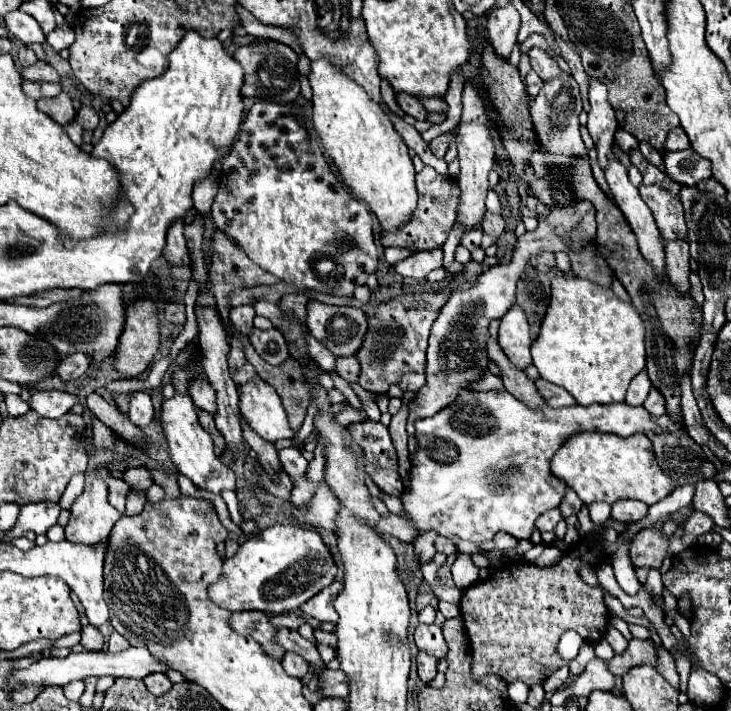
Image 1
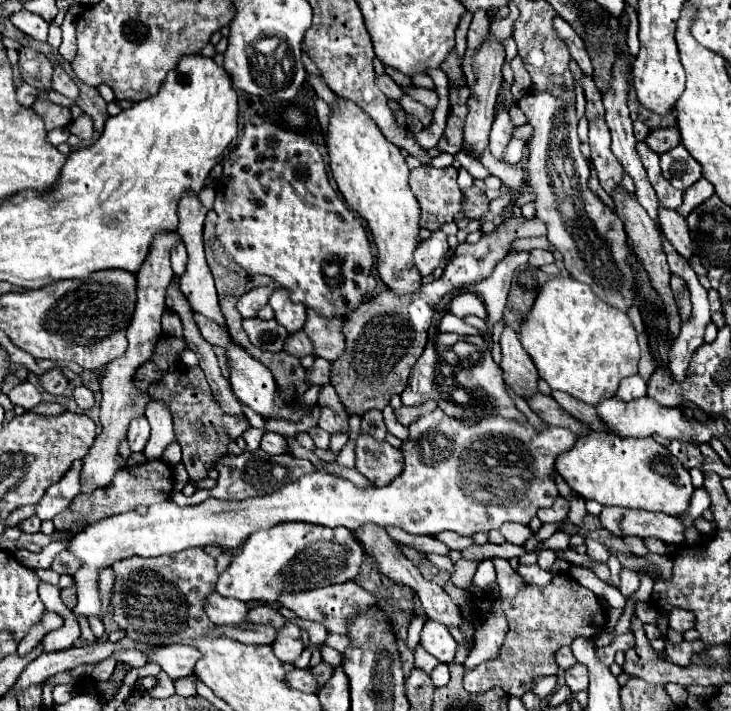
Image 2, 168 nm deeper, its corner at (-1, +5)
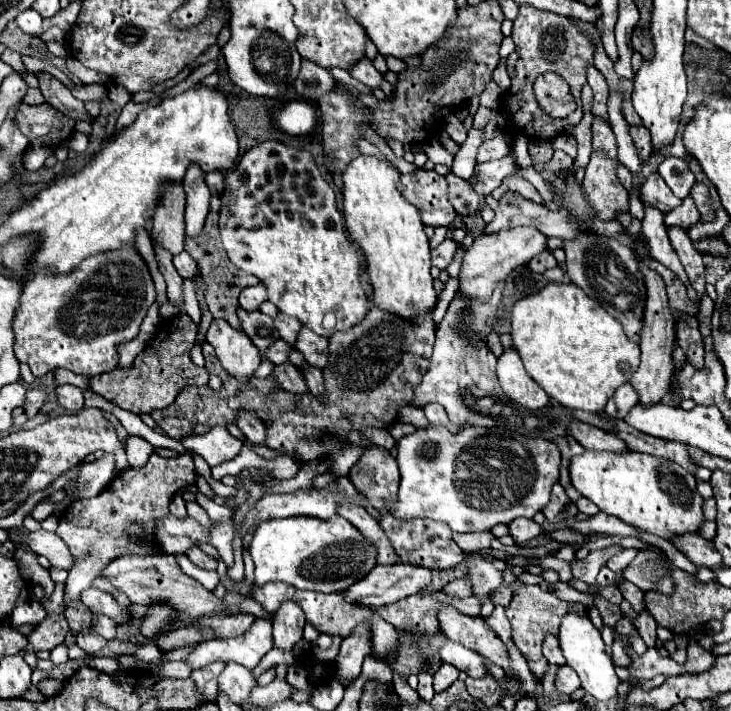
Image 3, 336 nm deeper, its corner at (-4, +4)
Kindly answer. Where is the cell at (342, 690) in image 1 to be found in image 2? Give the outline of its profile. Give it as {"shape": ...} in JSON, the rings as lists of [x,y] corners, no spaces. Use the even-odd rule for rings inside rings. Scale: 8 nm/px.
{"shape":[[[292,670],[284,676],[286,686],[302,692],[316,692],[316,680],[310,670]]]}

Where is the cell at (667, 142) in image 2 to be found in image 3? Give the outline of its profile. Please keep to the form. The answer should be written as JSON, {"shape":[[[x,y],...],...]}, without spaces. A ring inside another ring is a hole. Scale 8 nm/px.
{"shape":[[[631,127],[631,137],[635,141],[635,147],[639,151],[641,159],[649,159],[649,155],[653,153],[653,143],[651,143],[651,133],[645,127]]]}

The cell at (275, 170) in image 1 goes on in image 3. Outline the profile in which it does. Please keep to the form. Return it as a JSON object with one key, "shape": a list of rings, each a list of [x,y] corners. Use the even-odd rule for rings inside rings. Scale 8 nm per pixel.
{"shape":[[[265,141],[263,145],[255,145],[255,149],[243,153],[237,167],[225,175],[225,181],[227,183],[221,193],[219,233],[231,263],[245,273],[259,277],[267,287],[269,301],[275,303],[279,311],[295,315],[319,335],[331,337],[335,331],[351,329],[363,321],[369,301],[359,281],[361,259],[337,209],[335,193],[321,177],[313,155],[281,141]],[[327,311],[337,315],[333,331],[327,331],[321,325]]]}

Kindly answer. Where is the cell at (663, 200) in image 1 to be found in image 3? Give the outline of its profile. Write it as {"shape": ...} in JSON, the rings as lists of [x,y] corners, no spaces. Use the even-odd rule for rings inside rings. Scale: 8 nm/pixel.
{"shape":[[[671,227],[669,229],[669,239],[671,239],[671,245],[675,247],[687,275],[689,275],[689,281],[691,285],[695,287],[695,291],[699,293],[699,297],[705,295],[705,267],[703,267],[703,255],[693,247],[691,239],[687,237],[687,231],[685,229],[679,229],[679,227]]]}

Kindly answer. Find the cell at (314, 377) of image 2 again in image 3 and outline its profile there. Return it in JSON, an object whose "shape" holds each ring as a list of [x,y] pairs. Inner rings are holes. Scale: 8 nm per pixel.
{"shape":[[[283,363],[283,365],[275,365],[273,369],[273,375],[277,379],[277,383],[281,385],[281,389],[289,391],[289,393],[295,393],[295,395],[303,395],[307,389],[307,383],[303,381],[303,371],[293,365],[293,363]]]}

